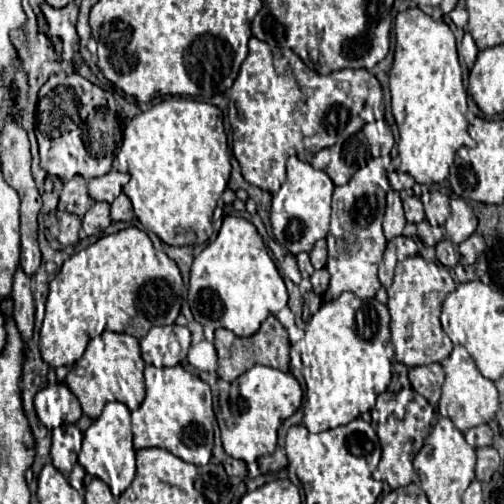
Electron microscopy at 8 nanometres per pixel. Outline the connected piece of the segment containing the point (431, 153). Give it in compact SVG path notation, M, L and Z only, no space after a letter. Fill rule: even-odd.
M417 6L413 8L407 8L405 12L399 12L397 18L395 18L395 42L394 60L389 72L389 88L391 88L391 108L393 108L393 116L395 116L395 122L397 122L397 128L399 128L399 134L401 134L401 140L399 140L399 158L401 158L401 170L411 174L415 178L415 182L419 184L435 184L435 182L443 182L449 174L449 166L453 164L453 158L455 158L455 152L461 148L461 146L469 146L473 148L475 142L471 140L471 136L467 134L467 120L465 120L465 112L467 112L467 92L465 86L463 86L463 78L461 78L461 66L459 66L459 58L457 58L457 46L455 46L455 36L451 32L451 28L445 24L445 22L435 22L433 18L429 18L427 14L423 14Z

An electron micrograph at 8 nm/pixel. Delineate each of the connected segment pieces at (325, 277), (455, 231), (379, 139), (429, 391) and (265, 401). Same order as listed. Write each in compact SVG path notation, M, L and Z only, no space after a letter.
M321 268L321 270L315 270L313 276L311 276L311 284L313 284L313 292L315 294L325 294L325 290L329 288L329 272L327 268Z
M453 198L451 200L451 216L445 222L447 238L453 244L461 244L475 232L475 228L477 228L477 216L469 208L469 204L461 198Z
M384 119L366 124L362 131L370 144L372 157L376 158L390 153L395 141L391 128Z
M427 364L427 366L417 366L409 370L409 380L411 388L419 392L431 406L437 406L441 398L441 386L445 380L445 372L441 364Z
M253 366L231 382L229 390L229 416L219 418L223 448L229 456L255 462L259 456L273 454L277 446L277 428L289 418L303 400L303 390L291 372L281 372L271 366Z

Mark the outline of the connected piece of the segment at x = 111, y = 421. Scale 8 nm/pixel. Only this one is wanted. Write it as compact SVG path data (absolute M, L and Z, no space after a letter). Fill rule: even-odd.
M109 402L103 408L103 414L93 420L93 424L83 434L83 448L79 452L79 464L87 474L101 478L119 498L135 478L135 448L131 436L131 412L123 402Z

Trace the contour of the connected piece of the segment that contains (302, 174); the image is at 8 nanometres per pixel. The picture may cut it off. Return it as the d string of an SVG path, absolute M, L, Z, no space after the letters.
M297 156L287 160L287 180L273 196L271 228L275 240L293 256L297 256L299 252L311 252L313 244L327 236L333 188L335 184L323 170L315 170L309 162L301 162Z

